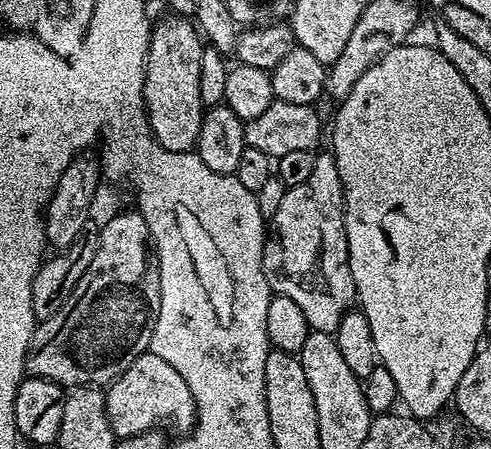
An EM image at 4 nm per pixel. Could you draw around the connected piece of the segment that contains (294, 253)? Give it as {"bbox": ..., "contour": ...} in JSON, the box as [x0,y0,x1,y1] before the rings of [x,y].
{"bbox":[263,152,357,335],"contour":[[[322,152],[316,153],[312,174],[302,184],[288,186],[284,189],[281,205],[278,206],[275,214],[270,215],[269,225],[265,230],[263,240],[263,275],[269,284],[272,295],[289,296],[289,300],[293,300],[293,304],[297,304],[297,308],[301,308],[301,312],[305,312],[305,320],[311,325],[312,330],[320,330],[321,332],[334,335],[338,325],[341,324],[342,318],[356,305],[357,299],[355,296],[355,285],[353,284],[353,272],[349,268],[347,233],[343,223],[343,185],[341,184],[341,176],[337,172],[334,154],[330,152],[324,152],[324,154]]]}

